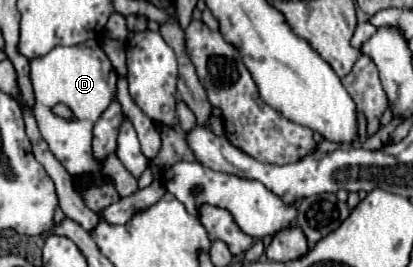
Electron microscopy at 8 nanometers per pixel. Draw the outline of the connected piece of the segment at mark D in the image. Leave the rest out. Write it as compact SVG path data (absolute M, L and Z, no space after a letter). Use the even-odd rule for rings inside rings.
M90 39L74 47L54 47L48 55L30 61L30 81L36 97L32 113L54 157L74 179L80 179L84 175L98 175L100 167L96 167L98 163L92 157L92 127L114 101L118 83L118 73L114 71L100 43ZM56 103L68 105L72 111L72 119L54 115L52 107Z

